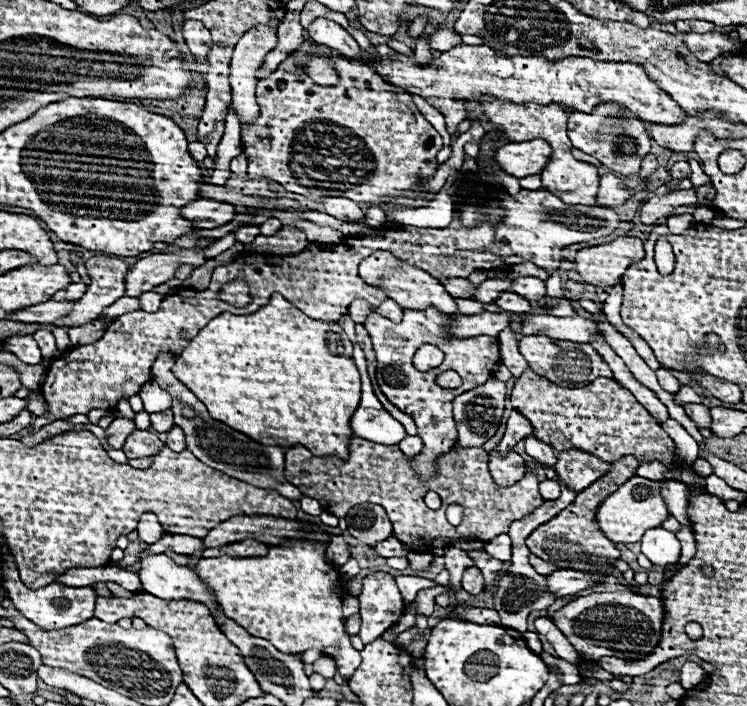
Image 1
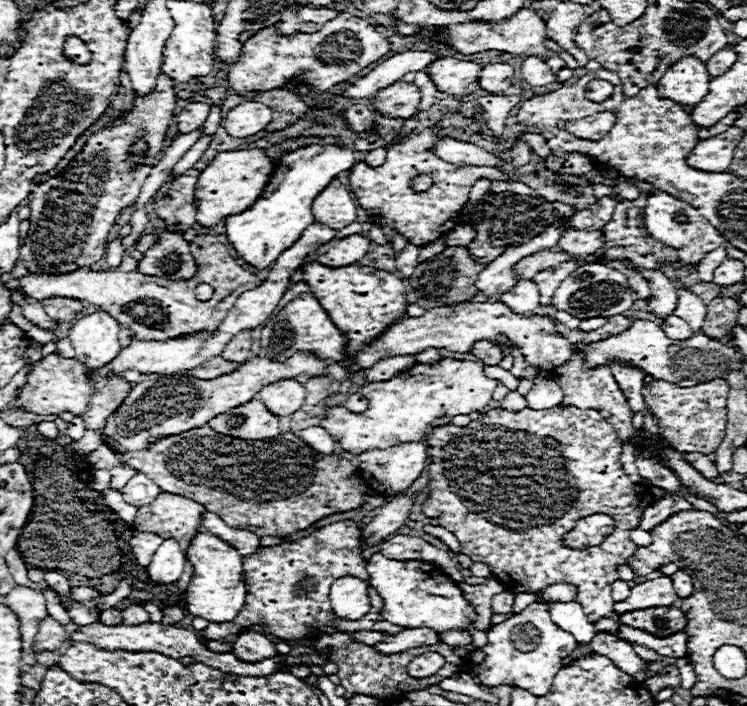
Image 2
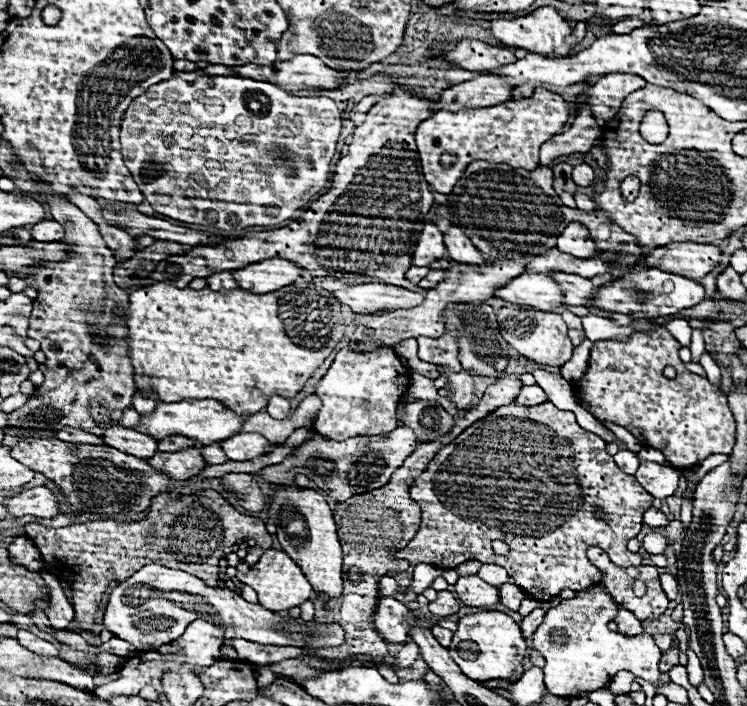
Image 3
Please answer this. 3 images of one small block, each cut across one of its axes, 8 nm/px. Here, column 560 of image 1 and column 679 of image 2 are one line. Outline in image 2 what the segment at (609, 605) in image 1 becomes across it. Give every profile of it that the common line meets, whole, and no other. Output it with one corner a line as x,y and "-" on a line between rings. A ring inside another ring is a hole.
658,606
658,608
646,608
646,610
632,610
620,616
622,624
628,624
632,628
640,628
654,636
670,636
680,630
686,630
688,618
680,608
674,606

